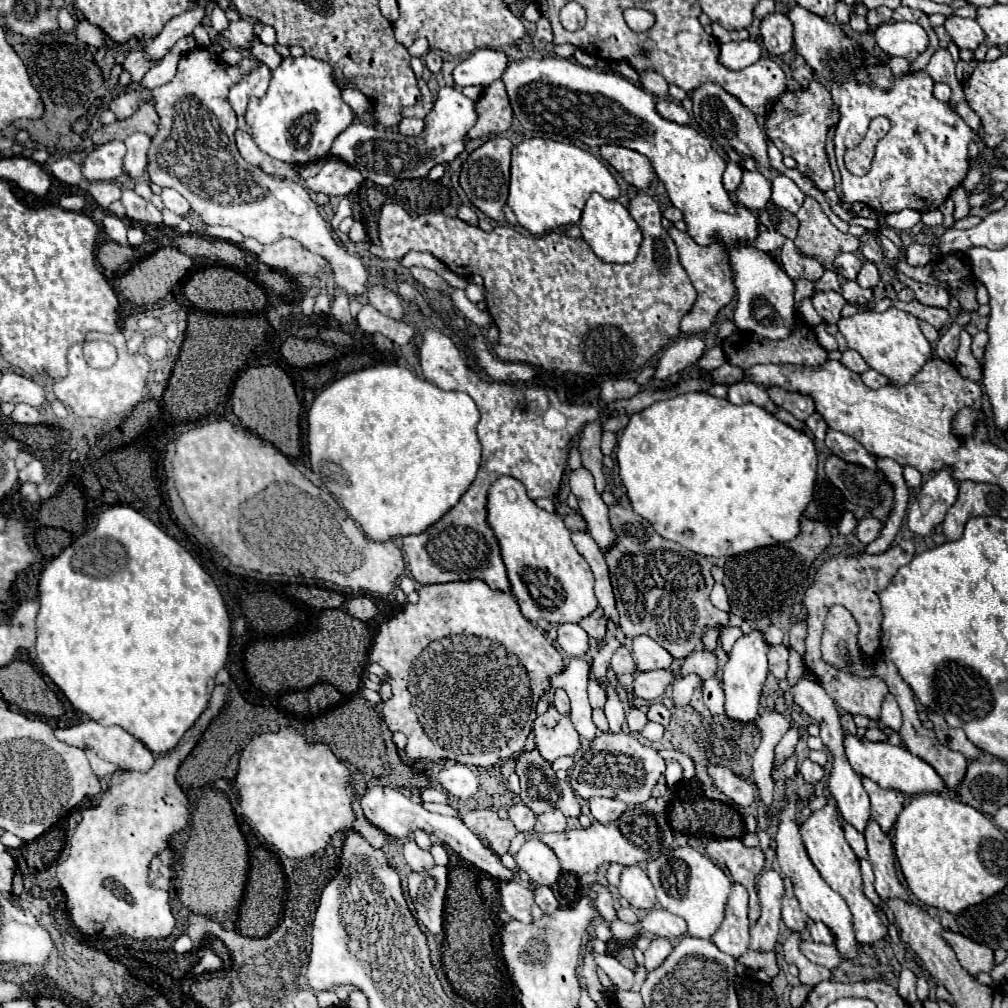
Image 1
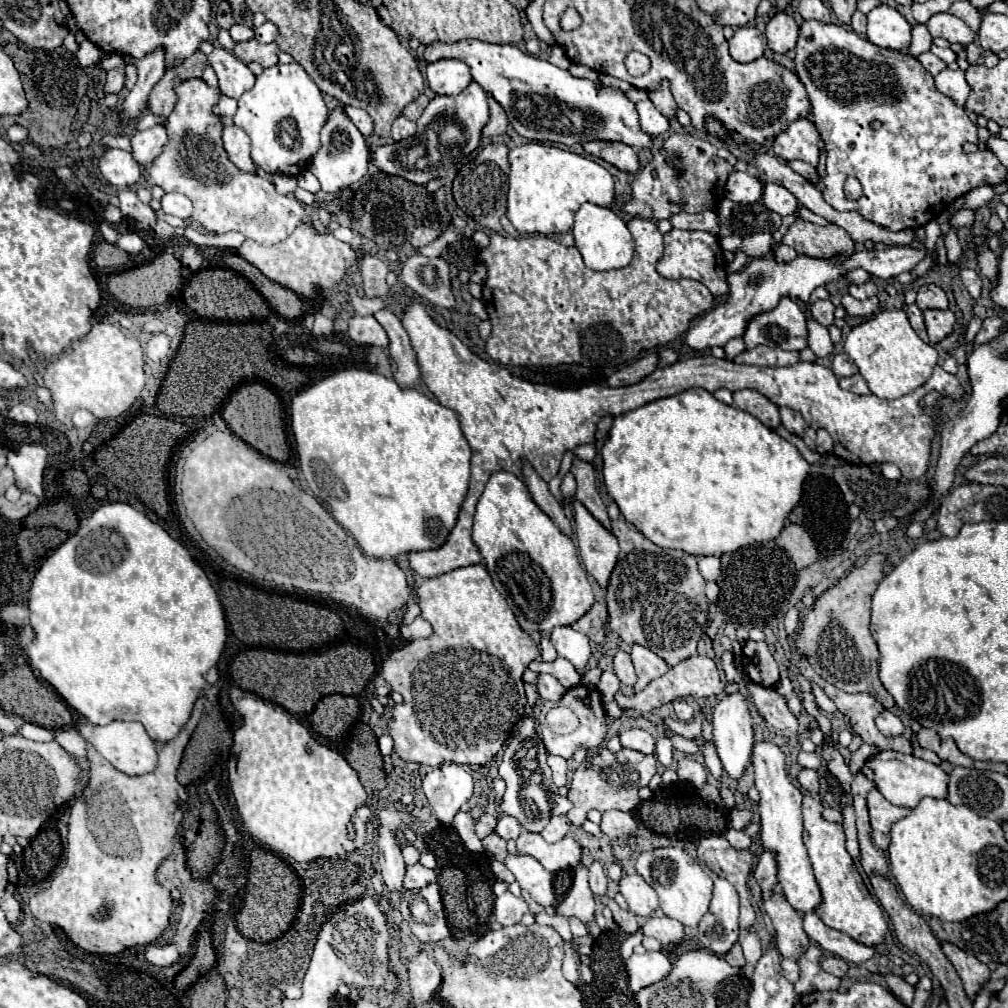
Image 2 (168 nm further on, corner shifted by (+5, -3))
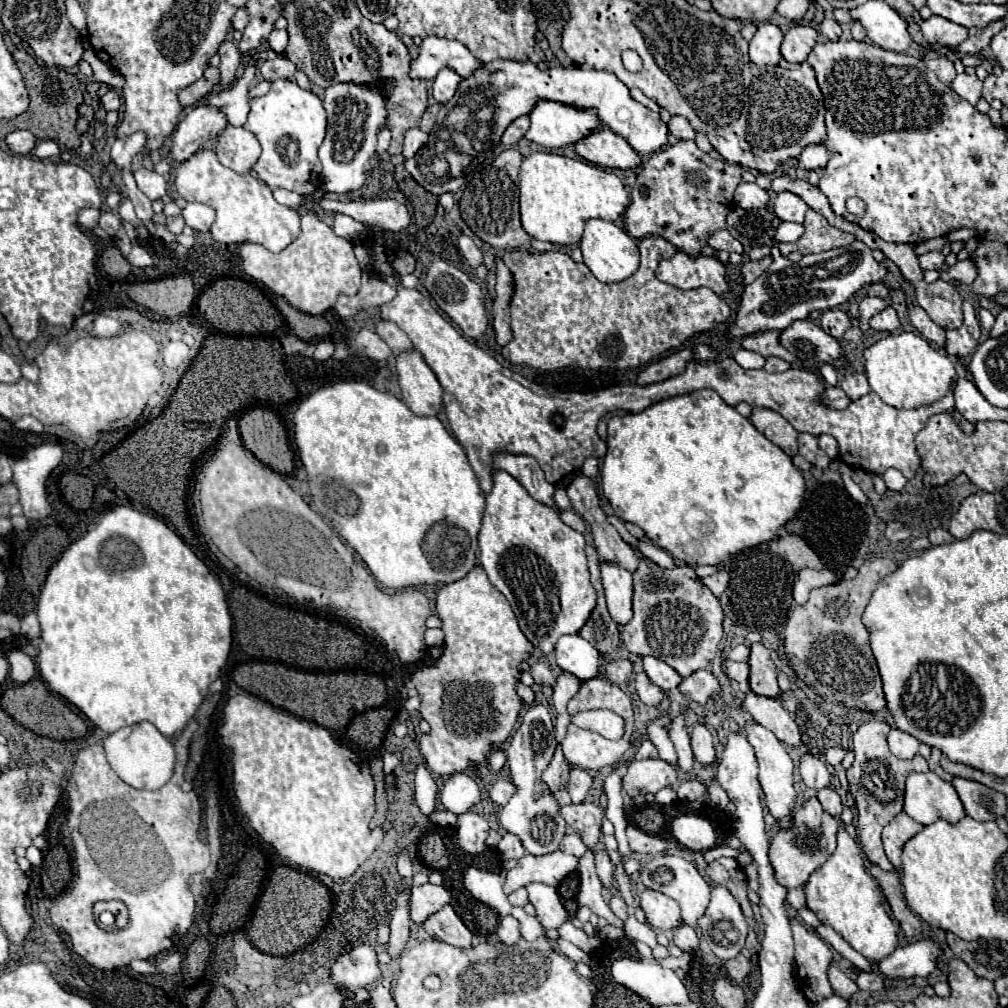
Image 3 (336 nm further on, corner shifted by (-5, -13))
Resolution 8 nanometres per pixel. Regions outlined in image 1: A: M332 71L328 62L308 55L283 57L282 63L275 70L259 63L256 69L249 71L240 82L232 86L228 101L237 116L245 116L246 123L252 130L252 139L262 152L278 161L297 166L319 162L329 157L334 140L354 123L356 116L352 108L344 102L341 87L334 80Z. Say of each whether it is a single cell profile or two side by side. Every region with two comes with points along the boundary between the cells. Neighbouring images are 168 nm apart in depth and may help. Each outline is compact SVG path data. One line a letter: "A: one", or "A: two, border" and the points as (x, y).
A: two, border (273, 70), (264, 95), (260, 98), (253, 98), (247, 104), (245, 115)

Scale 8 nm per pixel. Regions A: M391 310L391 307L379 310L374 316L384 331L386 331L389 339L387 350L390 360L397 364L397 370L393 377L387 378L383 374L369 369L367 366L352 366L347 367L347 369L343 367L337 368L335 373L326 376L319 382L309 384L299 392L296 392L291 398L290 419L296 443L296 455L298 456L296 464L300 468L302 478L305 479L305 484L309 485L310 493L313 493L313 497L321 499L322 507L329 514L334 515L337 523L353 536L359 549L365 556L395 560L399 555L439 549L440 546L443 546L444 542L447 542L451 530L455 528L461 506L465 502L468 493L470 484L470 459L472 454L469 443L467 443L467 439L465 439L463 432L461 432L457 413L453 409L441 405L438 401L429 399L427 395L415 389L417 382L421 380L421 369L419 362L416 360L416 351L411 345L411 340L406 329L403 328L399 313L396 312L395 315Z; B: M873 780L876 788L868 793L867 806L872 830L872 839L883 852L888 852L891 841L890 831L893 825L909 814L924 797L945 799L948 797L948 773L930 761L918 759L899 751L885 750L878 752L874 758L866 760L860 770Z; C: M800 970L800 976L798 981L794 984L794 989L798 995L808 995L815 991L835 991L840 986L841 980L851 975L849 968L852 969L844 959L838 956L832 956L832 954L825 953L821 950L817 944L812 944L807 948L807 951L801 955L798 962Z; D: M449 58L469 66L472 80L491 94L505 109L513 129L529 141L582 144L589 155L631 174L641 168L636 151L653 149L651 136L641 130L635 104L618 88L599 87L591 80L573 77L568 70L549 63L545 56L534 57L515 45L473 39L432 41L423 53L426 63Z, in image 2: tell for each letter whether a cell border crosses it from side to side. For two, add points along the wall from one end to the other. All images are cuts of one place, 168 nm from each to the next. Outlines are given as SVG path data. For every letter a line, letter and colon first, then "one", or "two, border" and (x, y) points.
A: two, border (393, 377), (403, 388), (414, 389)
B: two, border (875, 788), (892, 804), (904, 806), (909, 810)
C: two, border (826, 953), (819, 962), (820, 966), (841, 979)
D: two, border (582, 144), (587, 140), (595, 139), (618, 140), (629, 144), (636, 150)

